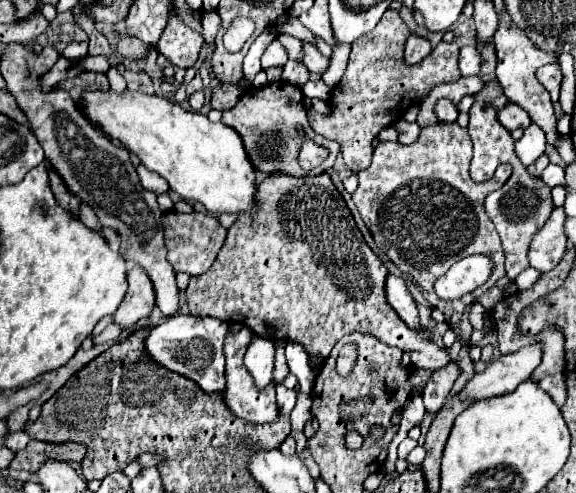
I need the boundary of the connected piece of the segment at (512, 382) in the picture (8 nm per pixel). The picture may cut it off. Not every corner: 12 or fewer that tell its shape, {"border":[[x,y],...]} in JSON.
{"border":[[544,342],[500,356],[460,390],[484,400],[516,390],[542,362]]}

